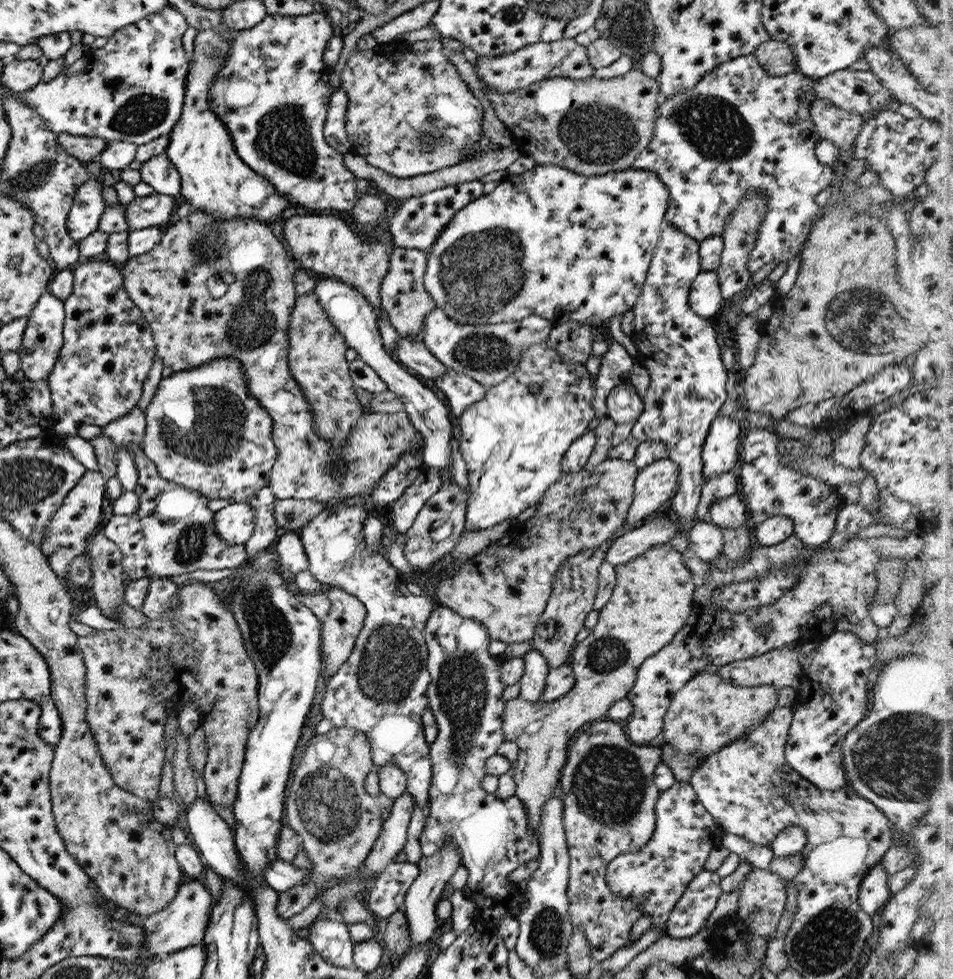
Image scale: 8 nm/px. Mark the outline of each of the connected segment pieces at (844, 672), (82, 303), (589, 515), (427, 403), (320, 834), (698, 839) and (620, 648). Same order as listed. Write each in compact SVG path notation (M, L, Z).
M835 632L814 649L807 670L801 671L800 683L791 704L792 719L784 744L786 763L802 778L821 790L847 786L840 751L845 734L865 714L867 674L875 662L875 648L847 632Z
M99 257L84 258L79 260L71 267L73 288L69 297L63 301L64 319L62 324L62 347L57 355L57 360L47 377L48 389L50 390L50 400L52 408L52 424L53 436L66 437L67 435L77 435L76 428L81 424L93 424L93 426L103 427L112 420L125 416L129 410L139 404L138 400L142 393L142 386L148 370L151 368L152 361L155 359L154 342L149 325L146 323L145 317L141 311L129 300L129 294L125 293L122 285L122 276L119 266L113 265L107 260L100 260Z
M606 457L593 470L562 472L535 506L535 515L519 525L513 525L507 536L488 548L467 558L455 572L435 580L435 596L441 606L454 610L459 616L477 621L487 632L489 640L507 645L530 641L533 630L551 594L555 572L563 560L585 549L600 547L620 533L633 497L633 483L637 468L631 461Z
M323 277L317 279L311 294L321 305L328 321L343 336L348 348L354 348L357 358L373 368L376 375L386 384L386 389L392 392L403 403L404 412L413 428L422 436L422 459L424 466L439 471L442 475L449 474L452 468L451 425L447 421L447 408L441 400L425 385L418 381L414 374L399 362L389 357L381 343L381 337L376 324L376 316L370 304L352 286L346 285L335 278Z
M340 726L331 727L327 732L317 733L305 748L299 765L293 770L293 776L286 788L286 802L283 805L285 821L302 842L302 848L308 859L308 883L278 893L276 913L287 920L301 912L319 893L332 883L351 878L359 872L359 866L371 850L379 831L382 829L380 809L375 798L369 796L363 788L364 774L371 772L371 747L362 732L357 729Z
M687 780L676 781L669 788L659 791L654 804L654 819L656 820L655 828L645 846L631 855L617 855L608 863L605 871L607 886L615 894L623 897L626 902L631 901L642 912L642 916L646 914L651 916L652 923L648 930L654 926L665 924L673 905L683 894L687 883L703 870L703 863L709 850L719 844L722 834L721 828L700 803Z
M670 545L648 548L645 552L615 566L615 586L607 603L598 610L597 622L593 625L589 635L575 644L570 652L569 665L575 682L561 698L554 701L527 702L521 697L506 700L502 712L502 733L504 740L511 740L518 746L515 767L512 768L512 778L515 782L514 795L523 803L528 830L538 841L538 831L543 805L546 800L557 792L557 780L560 770L566 761L566 749L573 737L591 722L604 719L610 704L626 696L636 679L637 668L653 653L671 643L677 630L685 624L687 616L691 614L695 581L693 575L683 565L681 555Z

